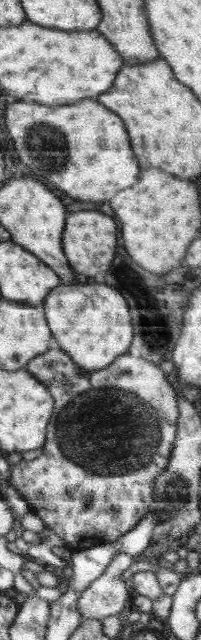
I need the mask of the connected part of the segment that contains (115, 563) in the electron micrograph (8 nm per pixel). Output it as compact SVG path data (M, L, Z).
M119 553L111 559L103 574L80 593L76 604L81 616L102 620L121 613L129 600L129 589L121 580L121 574L131 567L134 560L127 553Z

